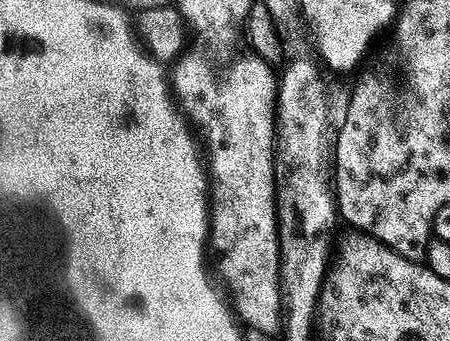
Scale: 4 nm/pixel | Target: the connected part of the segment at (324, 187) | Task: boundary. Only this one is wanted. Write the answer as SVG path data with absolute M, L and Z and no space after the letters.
M288 63L281 74L286 76L287 84L281 80L277 84L277 94L283 97L283 160L291 164L291 176L287 176L287 192L275 192L275 218L281 216L303 216L305 224L319 226L324 233L331 228L330 224L337 220L337 205L333 195L333 161L335 159L335 143L339 131L347 121L348 97L327 96L327 84L323 81L322 71L316 68L295 68Z

